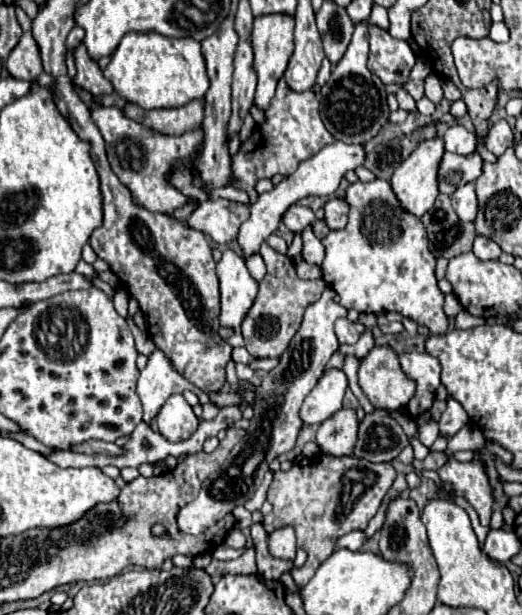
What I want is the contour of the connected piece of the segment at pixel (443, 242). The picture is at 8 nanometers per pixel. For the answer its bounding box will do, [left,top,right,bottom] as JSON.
[422,194,476,258]

